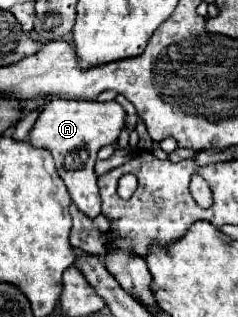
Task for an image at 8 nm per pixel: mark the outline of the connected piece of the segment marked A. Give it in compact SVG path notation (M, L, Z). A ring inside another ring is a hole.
M52 98L44 104L36 124L30 130L30 144L36 148L50 150L58 176L64 180L74 204L90 218L100 214L100 194L94 174L96 154L106 144L116 144L126 114L118 102L96 102L96 100L66 100Z

